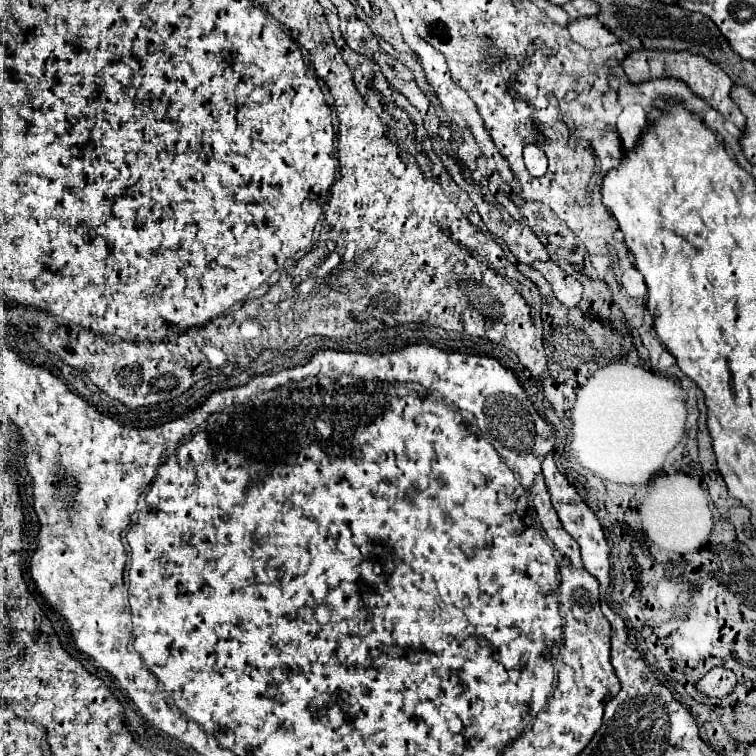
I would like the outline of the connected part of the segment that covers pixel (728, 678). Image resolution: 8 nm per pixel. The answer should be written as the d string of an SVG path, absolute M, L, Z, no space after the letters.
M714 667L696 683L696 689L710 697L724 697L732 693L734 685L736 685L736 675L730 669Z

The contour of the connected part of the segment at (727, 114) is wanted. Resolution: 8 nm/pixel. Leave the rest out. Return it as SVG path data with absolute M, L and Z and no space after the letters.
M640 49L640 51L632 51L624 63L624 73L628 75L630 83L638 85L638 83L646 83L646 81L652 81L652 79L662 79L662 77L674 77L674 79L680 79L684 81L690 91L704 99L712 109L716 109L726 121L734 123L742 133L744 133L744 125L746 125L746 117L742 115L742 111L736 107L736 103L730 99L730 87L732 87L732 81L730 77L718 67L718 65L712 65L706 57L700 57L700 55L694 55L694 53L656 53L652 49Z

